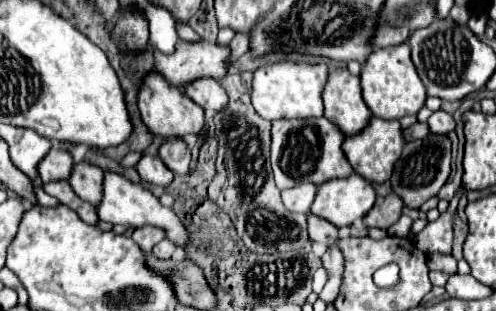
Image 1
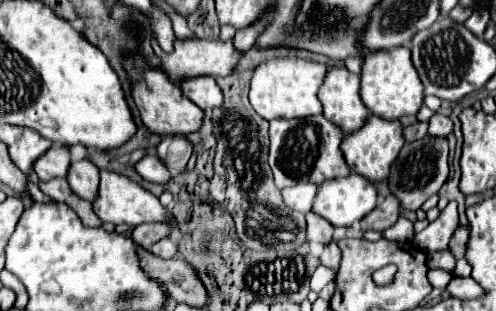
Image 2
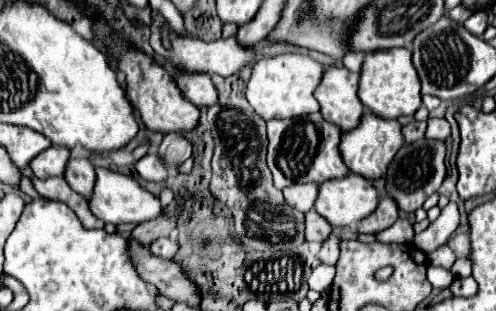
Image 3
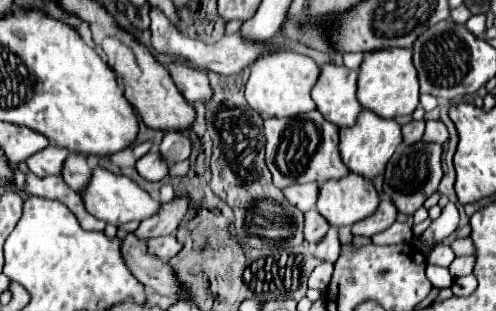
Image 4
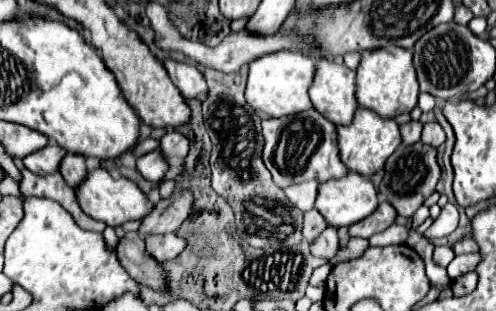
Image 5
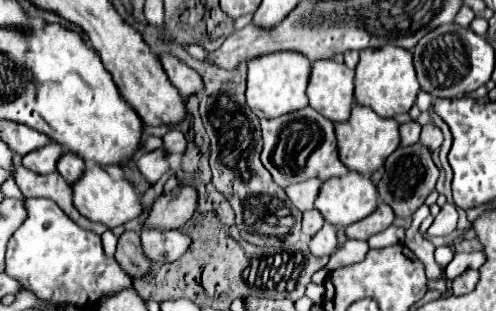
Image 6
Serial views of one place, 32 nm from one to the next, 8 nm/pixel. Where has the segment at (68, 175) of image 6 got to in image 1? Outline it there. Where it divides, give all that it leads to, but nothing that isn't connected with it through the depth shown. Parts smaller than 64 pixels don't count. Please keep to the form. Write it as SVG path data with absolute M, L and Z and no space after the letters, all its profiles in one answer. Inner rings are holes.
M78 162L74 164L70 178L68 178L72 190L90 204L98 204L102 198L102 170L90 162Z

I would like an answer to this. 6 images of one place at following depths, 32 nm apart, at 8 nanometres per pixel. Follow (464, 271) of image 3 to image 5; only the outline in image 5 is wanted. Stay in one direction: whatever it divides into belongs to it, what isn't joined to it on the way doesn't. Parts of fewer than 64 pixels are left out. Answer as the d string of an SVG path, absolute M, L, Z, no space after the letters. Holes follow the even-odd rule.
M460 254L448 264L448 276L454 280L480 264L480 254Z

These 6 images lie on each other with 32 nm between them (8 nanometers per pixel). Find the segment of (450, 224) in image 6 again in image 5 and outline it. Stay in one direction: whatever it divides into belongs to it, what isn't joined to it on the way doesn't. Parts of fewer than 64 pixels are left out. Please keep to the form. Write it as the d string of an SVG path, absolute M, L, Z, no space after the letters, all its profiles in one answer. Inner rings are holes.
M446 204L440 212L440 216L432 222L432 226L426 230L426 238L442 238L456 230L458 226L458 210L456 204Z

